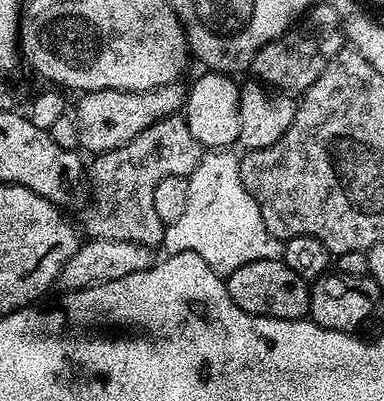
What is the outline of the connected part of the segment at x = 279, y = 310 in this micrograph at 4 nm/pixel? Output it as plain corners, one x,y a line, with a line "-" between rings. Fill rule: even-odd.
261,259
257,263
245,263
245,267
237,267
237,271
226,274
229,299
254,317
272,317
273,319
285,319
286,321
302,321
311,312
311,290
308,282
303,281
295,271
289,271
289,267
281,259

